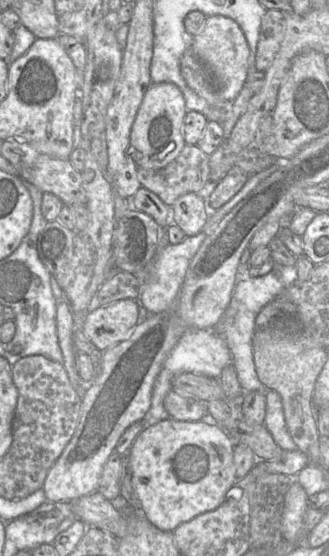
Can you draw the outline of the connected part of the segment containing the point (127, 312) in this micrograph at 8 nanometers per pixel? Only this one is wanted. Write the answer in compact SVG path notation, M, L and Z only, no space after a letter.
M117 300L88 312L82 331L104 351L128 338L138 324L138 316L137 300Z

